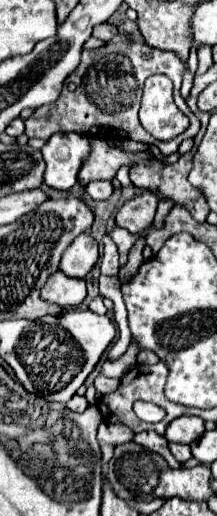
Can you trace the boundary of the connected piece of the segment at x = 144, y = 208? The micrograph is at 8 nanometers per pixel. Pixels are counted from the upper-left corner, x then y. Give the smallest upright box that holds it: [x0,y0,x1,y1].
[116,190,158,234]

